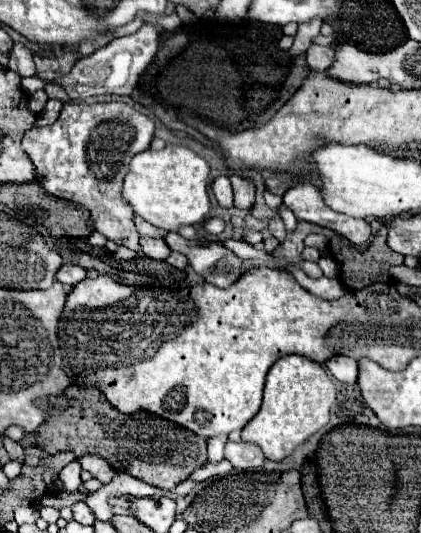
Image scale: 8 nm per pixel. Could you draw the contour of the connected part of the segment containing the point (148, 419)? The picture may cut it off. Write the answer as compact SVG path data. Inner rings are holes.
M72 385L66 389L66 395L70 395L72 405L66 411L52 409L44 425L36 431L40 435L38 447L50 455L58 451L72 451L76 457L98 455L106 459L114 471L124 471L164 491L172 491L206 463L206 441L168 419L148 411L124 415L102 395L96 385Z

